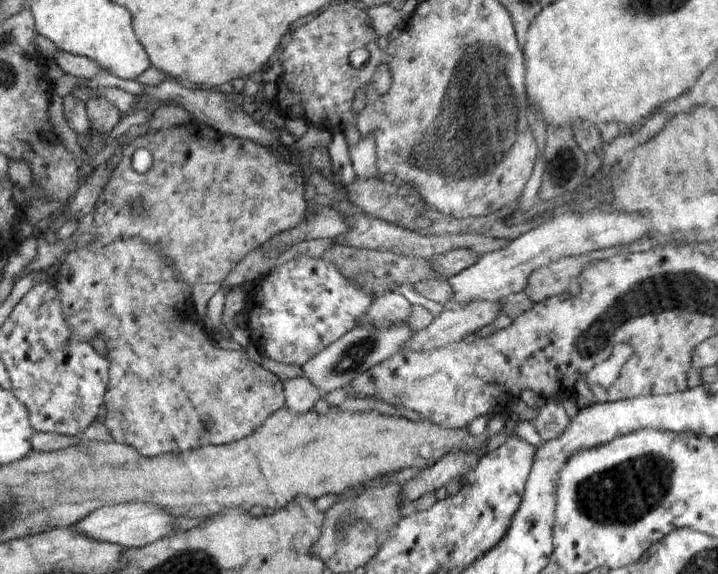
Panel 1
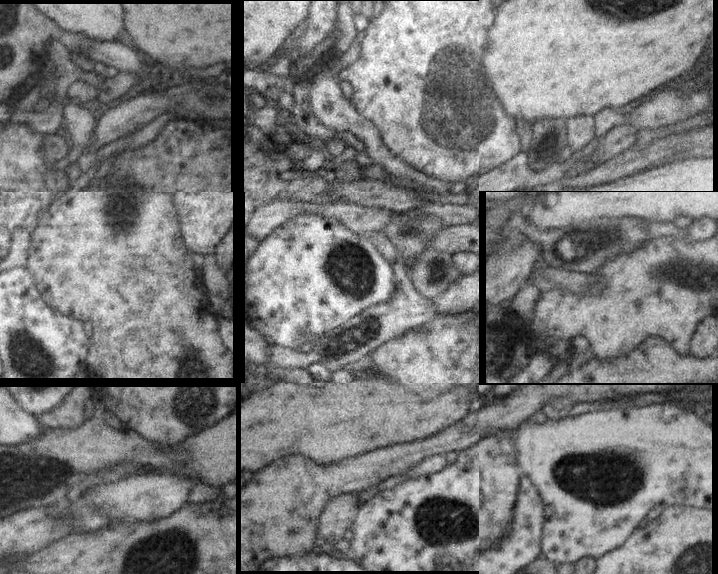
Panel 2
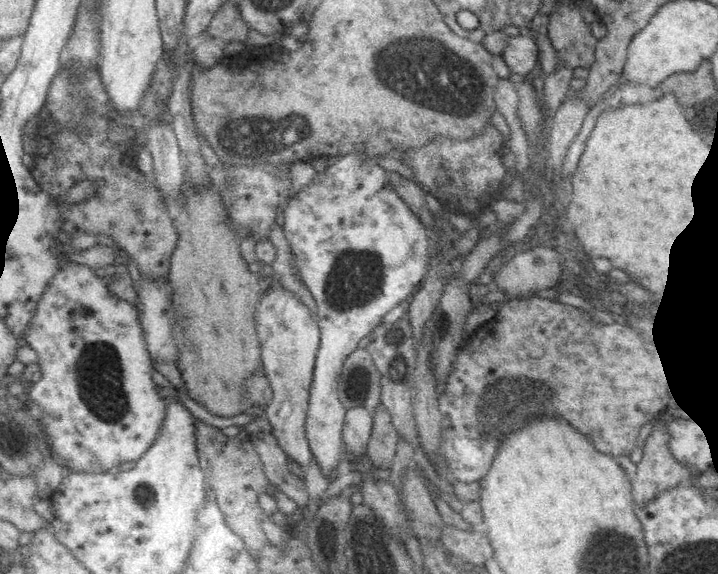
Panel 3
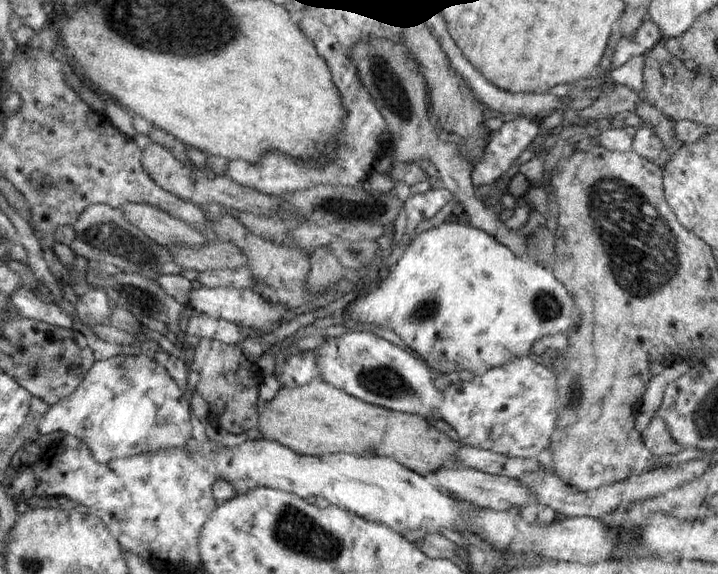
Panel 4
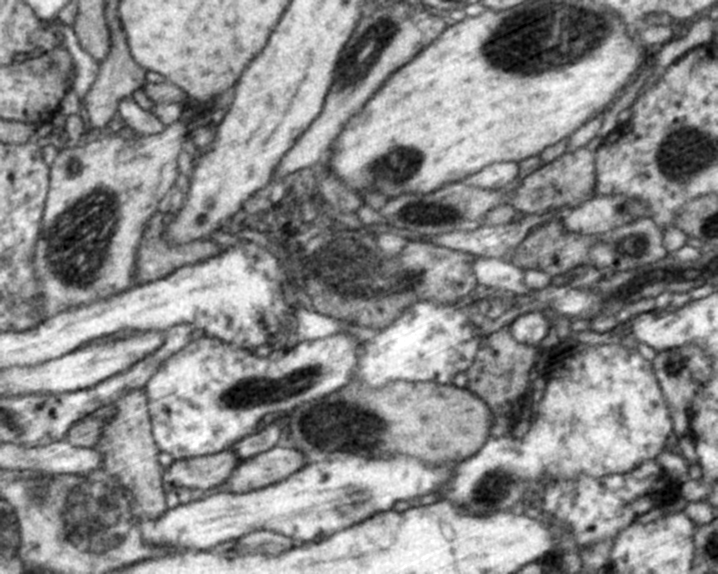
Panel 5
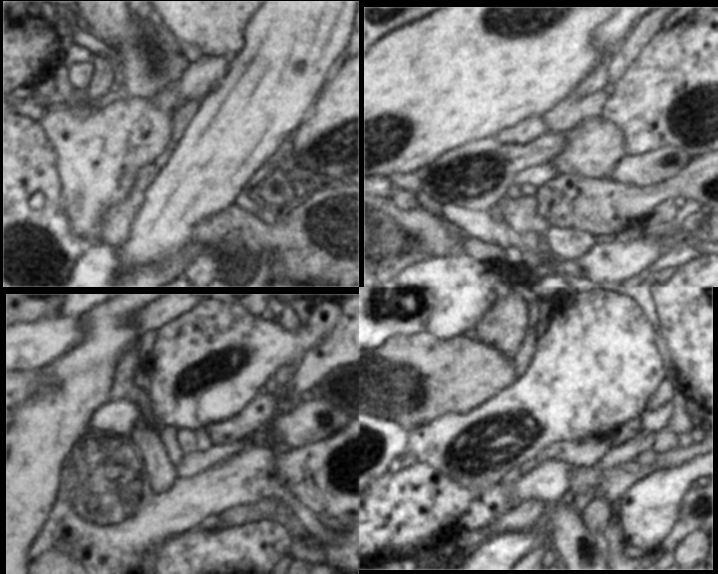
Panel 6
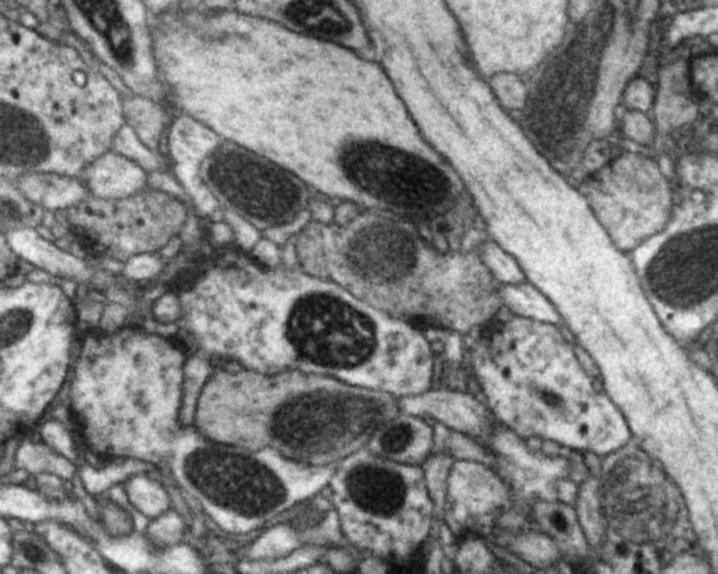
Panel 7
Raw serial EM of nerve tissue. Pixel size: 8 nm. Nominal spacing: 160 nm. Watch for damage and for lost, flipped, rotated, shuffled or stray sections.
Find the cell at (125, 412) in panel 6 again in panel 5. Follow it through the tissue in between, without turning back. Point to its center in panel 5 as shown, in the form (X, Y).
(60, 458)

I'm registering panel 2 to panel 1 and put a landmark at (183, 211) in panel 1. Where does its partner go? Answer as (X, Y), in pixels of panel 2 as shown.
(172, 187)

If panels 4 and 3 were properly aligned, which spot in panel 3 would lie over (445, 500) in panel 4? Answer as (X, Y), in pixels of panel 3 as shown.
(157, 237)

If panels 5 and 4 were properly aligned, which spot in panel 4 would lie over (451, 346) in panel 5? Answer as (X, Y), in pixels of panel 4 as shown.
(271, 346)

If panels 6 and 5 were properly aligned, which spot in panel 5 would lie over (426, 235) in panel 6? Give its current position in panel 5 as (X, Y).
(415, 272)

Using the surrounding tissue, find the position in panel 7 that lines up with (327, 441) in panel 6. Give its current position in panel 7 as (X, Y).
(410, 462)

